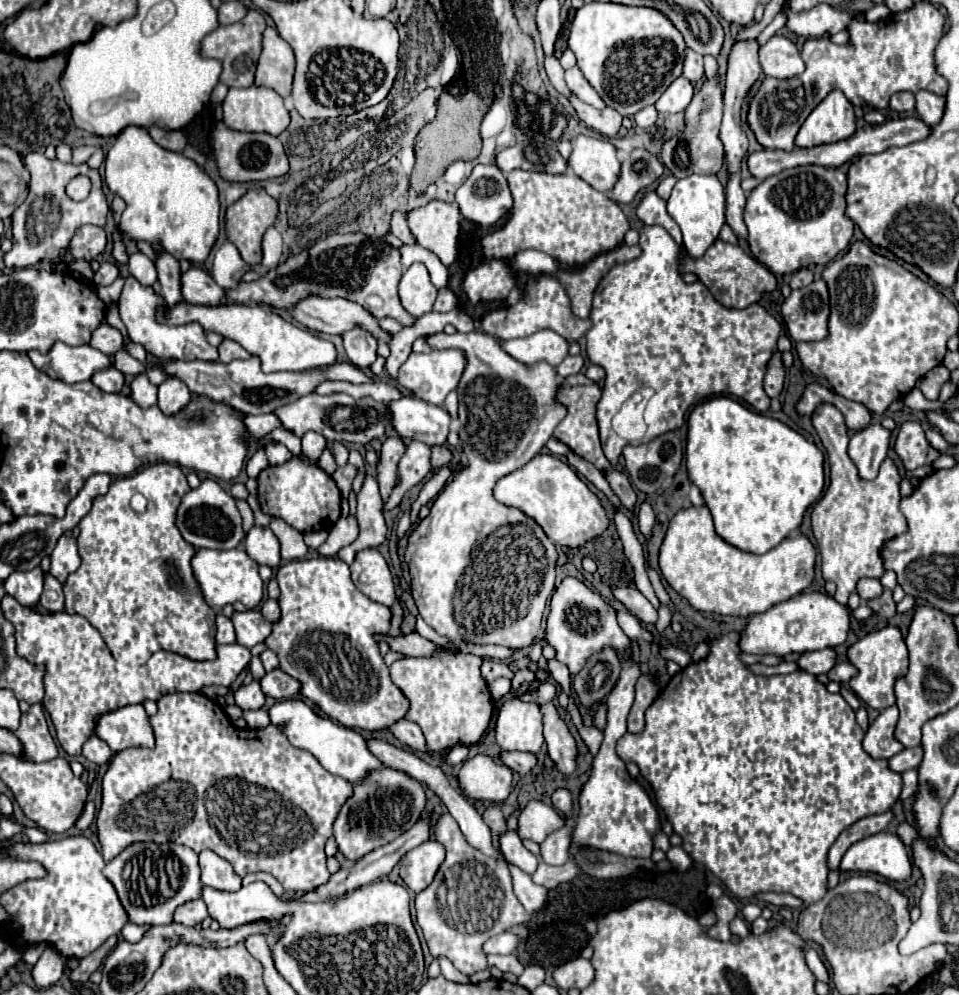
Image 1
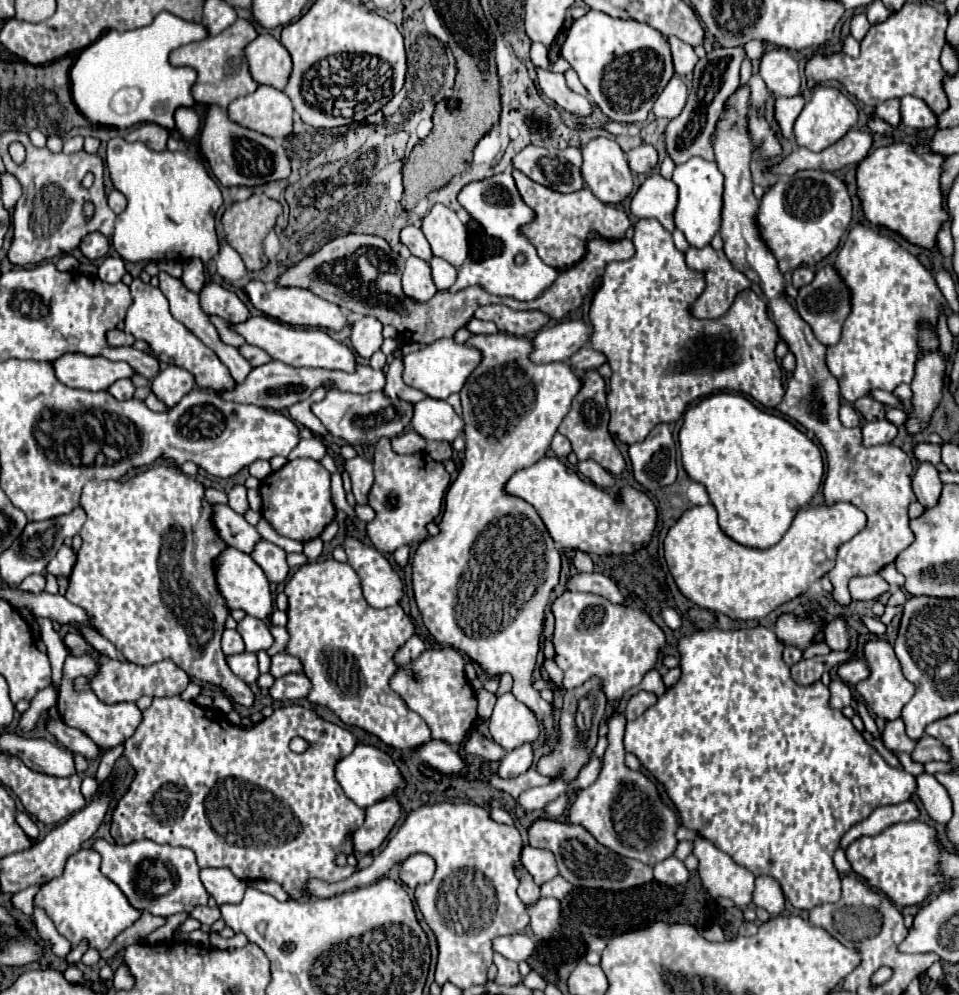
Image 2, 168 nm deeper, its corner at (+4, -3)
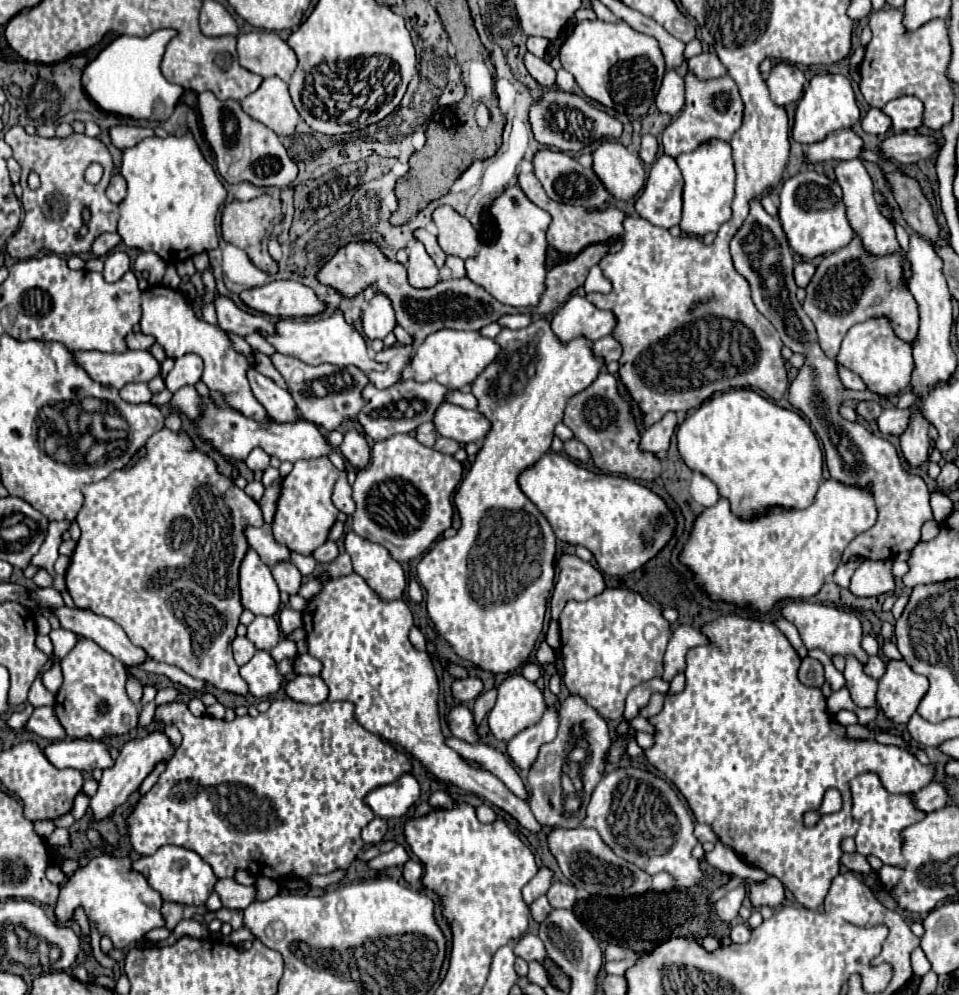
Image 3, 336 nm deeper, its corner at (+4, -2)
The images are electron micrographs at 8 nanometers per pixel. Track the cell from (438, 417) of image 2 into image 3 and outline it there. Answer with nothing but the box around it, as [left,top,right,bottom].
[432,403,490,445]

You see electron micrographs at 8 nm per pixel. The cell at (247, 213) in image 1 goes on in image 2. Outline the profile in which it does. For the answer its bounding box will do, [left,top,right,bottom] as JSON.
[222,194,282,272]

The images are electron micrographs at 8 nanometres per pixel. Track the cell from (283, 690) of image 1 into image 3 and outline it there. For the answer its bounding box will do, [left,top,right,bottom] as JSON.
[284,675,328,705]

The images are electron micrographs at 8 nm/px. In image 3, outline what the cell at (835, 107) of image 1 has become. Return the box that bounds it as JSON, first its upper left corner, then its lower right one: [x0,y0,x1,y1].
[792,73,860,145]

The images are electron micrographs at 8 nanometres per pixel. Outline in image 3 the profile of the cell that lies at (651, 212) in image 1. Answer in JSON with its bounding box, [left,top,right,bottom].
[636,155,682,229]

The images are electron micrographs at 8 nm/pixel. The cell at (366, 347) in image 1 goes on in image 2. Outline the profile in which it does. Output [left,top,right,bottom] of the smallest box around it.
[352,316,382,358]

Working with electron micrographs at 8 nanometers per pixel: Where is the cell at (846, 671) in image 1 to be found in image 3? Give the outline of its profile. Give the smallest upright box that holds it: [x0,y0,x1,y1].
[864,657,886,679]

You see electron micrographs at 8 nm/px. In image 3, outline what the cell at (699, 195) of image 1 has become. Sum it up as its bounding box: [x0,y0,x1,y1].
[676,141,734,237]

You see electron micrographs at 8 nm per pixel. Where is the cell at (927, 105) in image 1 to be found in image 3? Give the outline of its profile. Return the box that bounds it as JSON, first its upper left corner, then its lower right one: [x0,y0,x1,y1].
[882,95,924,133]

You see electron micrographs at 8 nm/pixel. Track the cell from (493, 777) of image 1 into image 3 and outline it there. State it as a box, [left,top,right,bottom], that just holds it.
[508,707,558,771]

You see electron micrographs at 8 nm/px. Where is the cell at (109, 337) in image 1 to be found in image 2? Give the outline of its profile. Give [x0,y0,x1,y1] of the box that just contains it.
[108,330,136,346]

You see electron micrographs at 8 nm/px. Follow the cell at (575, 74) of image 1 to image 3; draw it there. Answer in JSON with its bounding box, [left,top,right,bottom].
[556,69,576,93]

